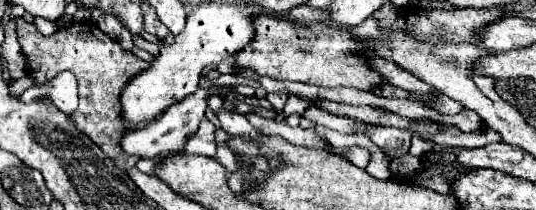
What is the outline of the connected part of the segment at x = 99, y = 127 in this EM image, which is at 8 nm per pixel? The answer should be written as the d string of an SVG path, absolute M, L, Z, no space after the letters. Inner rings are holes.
M22 18L18 22L18 42L22 48L22 54L26 58L28 74L36 80L36 84L44 84L52 80L58 72L72 72L78 80L79 105L70 115L76 122L78 130L90 136L94 144L98 144L118 168L128 170L132 168L140 158L130 156L122 150L120 140L122 136L132 128L122 120L122 106L120 106L120 94L124 86L142 70L150 68L150 62L144 62L136 58L132 52L124 50L116 40L112 40L108 34L104 34L98 26L94 32L94 26L88 22L73 22L52 36L42 36L34 24L24 22Z

